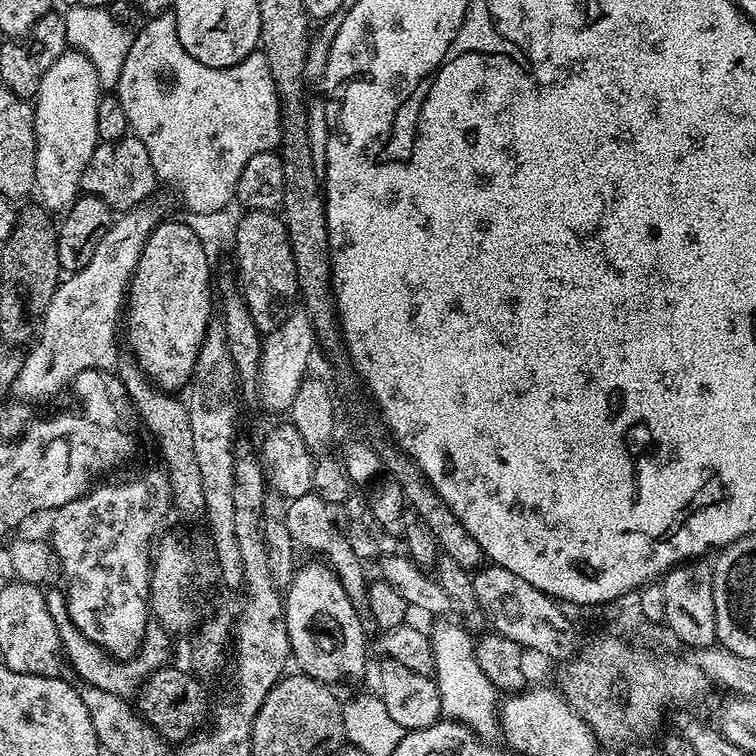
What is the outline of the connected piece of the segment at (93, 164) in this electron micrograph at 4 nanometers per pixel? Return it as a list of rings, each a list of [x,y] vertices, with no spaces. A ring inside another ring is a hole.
[[[129,134],[120,140],[105,140],[96,145],[93,156],[86,163],[86,168],[82,170],[79,187],[87,195],[102,198],[102,202],[112,207],[113,213],[123,214],[129,212],[131,208],[141,207],[145,202],[151,201],[156,184],[158,185],[158,177],[150,162],[150,154],[146,154],[146,146],[137,136]]]

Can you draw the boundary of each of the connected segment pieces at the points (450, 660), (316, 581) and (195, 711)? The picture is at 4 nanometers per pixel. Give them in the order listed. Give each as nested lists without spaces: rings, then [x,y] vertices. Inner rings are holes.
[[[456,622],[456,624],[440,624],[436,629],[431,629],[430,632],[430,643],[432,645],[432,663],[434,665],[434,679],[436,682],[436,688],[440,692],[440,711],[443,713],[445,717],[449,720],[457,720],[458,723],[464,724],[467,728],[471,728],[473,732],[476,733],[477,736],[483,738],[485,741],[492,742],[497,738],[496,735],[501,735],[502,725],[500,722],[500,713],[498,711],[498,699],[496,700],[496,696],[498,697],[497,688],[492,685],[490,682],[490,678],[486,678],[486,674],[482,674],[482,666],[478,666],[478,662],[476,661],[476,645],[474,643],[473,633],[469,632],[467,628],[464,627],[463,623]]]
[[[323,562],[301,563],[297,567],[292,585],[286,590],[284,621],[292,656],[300,663],[299,671],[316,680],[348,680],[364,672],[368,660],[368,644],[364,641],[364,624],[356,613],[356,604],[346,598],[342,582]]]
[[[172,667],[160,668],[139,687],[138,712],[166,741],[184,742],[205,727],[210,716],[210,703],[208,704],[207,690],[199,684],[201,681],[191,671],[183,672],[180,668]]]

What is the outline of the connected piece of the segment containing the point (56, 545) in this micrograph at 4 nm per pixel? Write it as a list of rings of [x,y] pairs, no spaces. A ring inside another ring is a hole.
[[[156,468],[149,470],[145,476],[140,476],[137,480],[120,480],[117,484],[100,484],[89,487],[83,496],[74,498],[70,502],[57,508],[57,517],[54,528],[51,532],[50,547],[54,553],[55,559],[60,559],[60,568],[64,571],[64,576],[68,579],[68,592],[66,591],[66,603],[68,606],[68,616],[72,619],[72,624],[78,629],[84,637],[90,642],[98,645],[102,651],[118,661],[130,659],[140,649],[143,642],[144,632],[150,623],[150,593],[152,590],[152,566],[154,563],[154,544],[152,548],[152,539],[156,536],[156,527],[167,518],[170,513],[170,493],[168,490],[168,478],[163,471]]]

